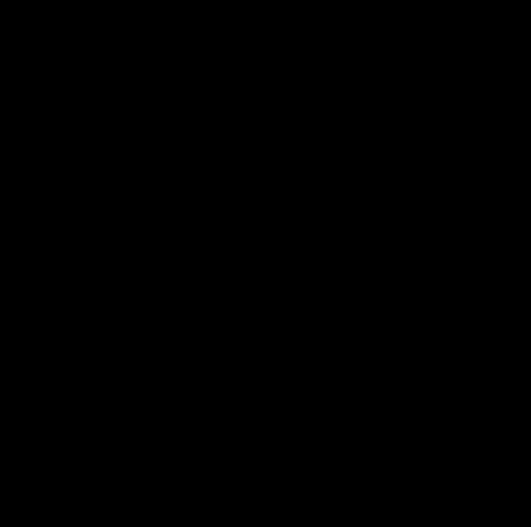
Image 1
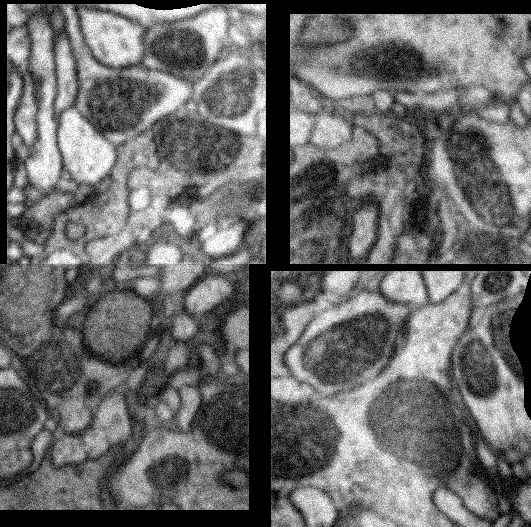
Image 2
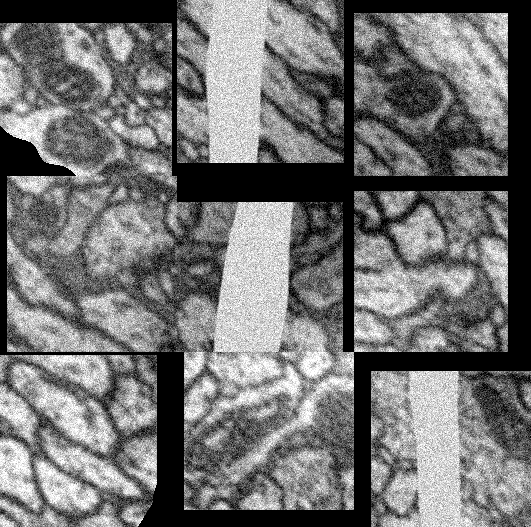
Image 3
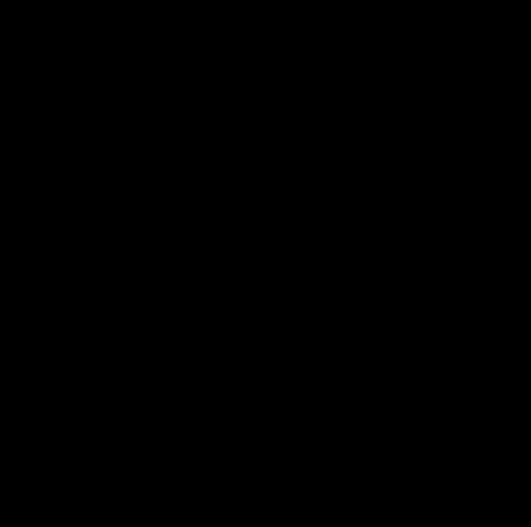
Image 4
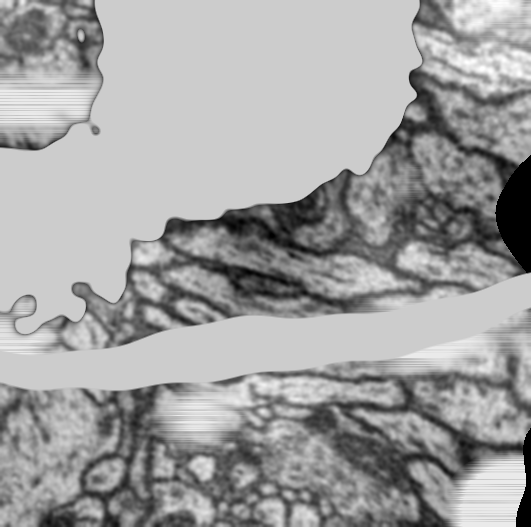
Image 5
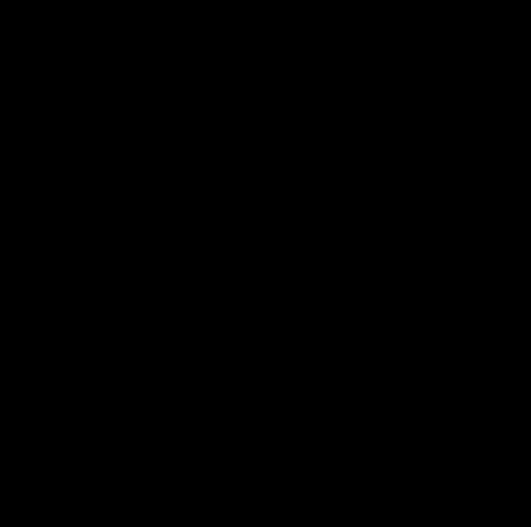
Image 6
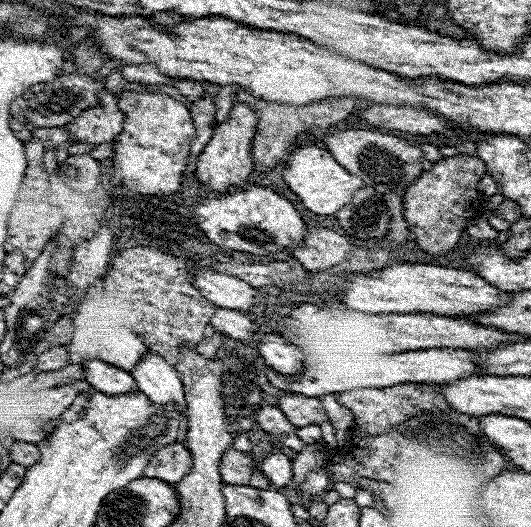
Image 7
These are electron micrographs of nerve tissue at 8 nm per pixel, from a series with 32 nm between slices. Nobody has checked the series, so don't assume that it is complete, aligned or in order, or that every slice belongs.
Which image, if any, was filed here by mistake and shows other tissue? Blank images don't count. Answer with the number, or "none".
2

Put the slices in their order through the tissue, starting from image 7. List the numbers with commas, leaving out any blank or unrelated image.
7, 5, 3

